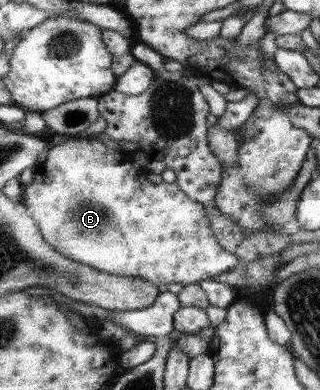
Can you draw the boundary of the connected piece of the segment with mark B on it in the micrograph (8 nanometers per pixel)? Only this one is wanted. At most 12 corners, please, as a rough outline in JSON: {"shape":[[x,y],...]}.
{"shape":[[96,137],[21,203],[58,254],[162,290],[236,267],[202,205]]}

